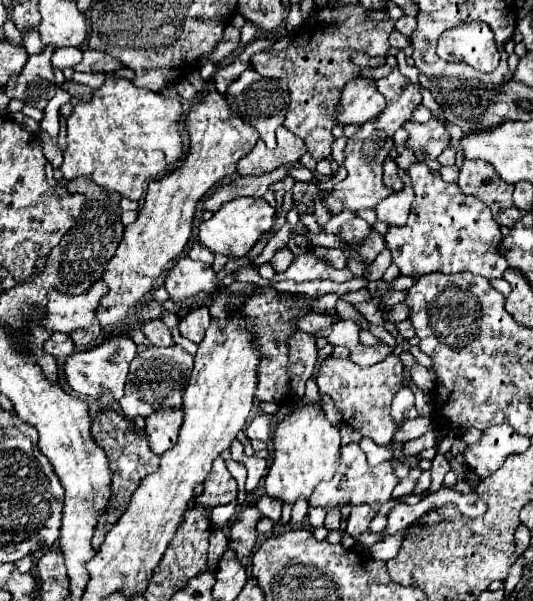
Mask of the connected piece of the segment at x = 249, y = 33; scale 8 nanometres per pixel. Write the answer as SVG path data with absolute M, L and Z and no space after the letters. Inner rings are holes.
M245 20L243 28L241 28L241 44L239 44L239 48L245 48L255 38L255 34L257 34L255 24L251 20Z

